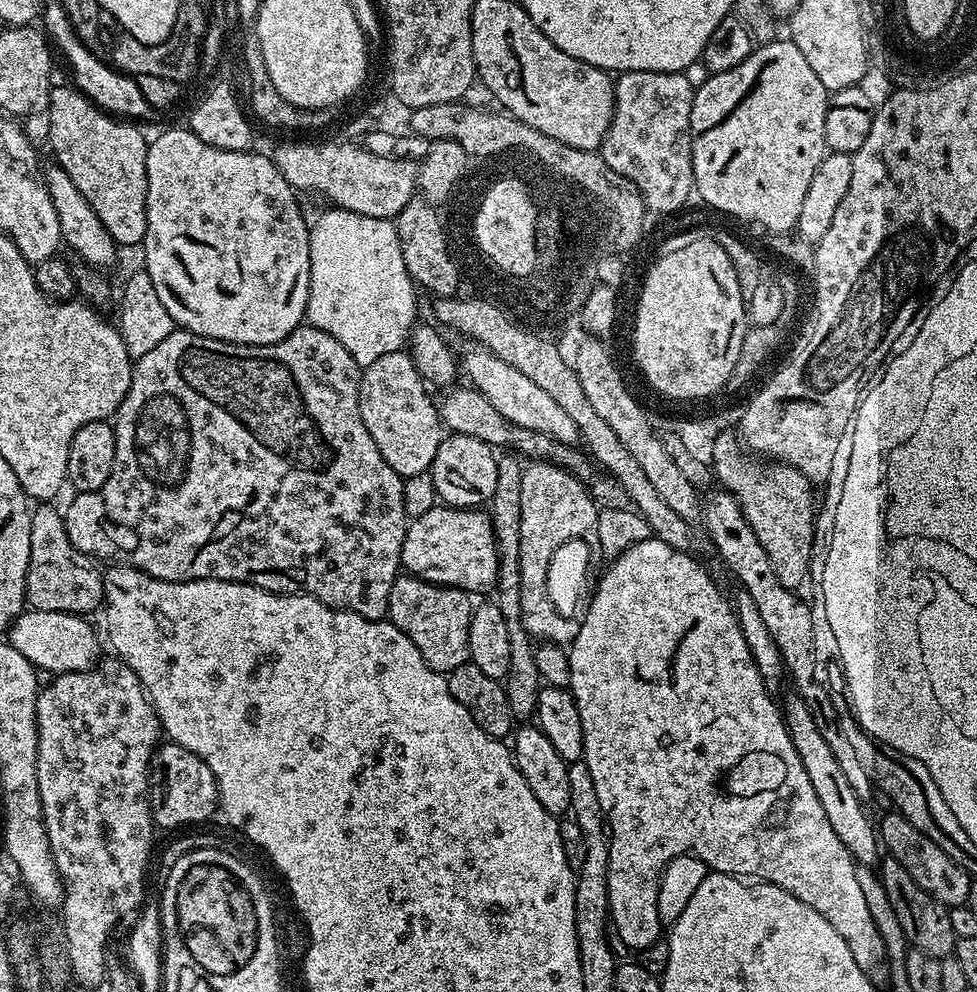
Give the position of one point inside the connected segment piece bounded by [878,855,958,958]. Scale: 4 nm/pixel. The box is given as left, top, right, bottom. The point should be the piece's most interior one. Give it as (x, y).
(926, 922)

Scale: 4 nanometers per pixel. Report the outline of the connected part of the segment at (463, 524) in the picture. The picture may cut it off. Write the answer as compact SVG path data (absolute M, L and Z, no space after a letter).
M437 506L426 510L426 514L415 517L409 523L402 550L401 565L411 575L419 576L421 580L429 580L432 584L445 584L448 588L461 588L469 594L484 592L493 587L499 574L499 554L496 550L495 534L492 529L492 519L489 513L476 508L450 508Z

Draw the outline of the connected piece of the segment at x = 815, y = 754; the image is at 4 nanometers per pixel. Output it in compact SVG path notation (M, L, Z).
M789 694L782 700L784 725L788 727L790 738L798 750L798 758L802 758L802 766L814 785L814 794L818 794L818 802L822 802L822 810L826 810L826 819L830 822L830 830L838 834L838 838L847 846L849 854L857 865L875 865L882 856L882 844L878 839L877 829L868 821L864 813L865 805L860 795L850 786L846 774L842 774L842 766L838 766L838 758L834 758L834 750L830 750L826 738L822 738L822 730L818 730L818 722L814 722L814 714L806 706L801 696Z

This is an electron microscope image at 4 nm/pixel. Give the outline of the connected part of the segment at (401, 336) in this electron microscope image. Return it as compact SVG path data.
M335 206L329 207L329 209L329 212L322 213L316 221L314 219L311 221L310 231L308 233L308 245L310 246L310 286L308 287L306 320L311 327L322 330L326 334L330 334L330 338L342 342L342 346L346 346L346 350L350 350L350 358L354 358L354 362L363 369L366 366L370 366L370 362L375 362L376 359L382 358L382 354L399 352L409 343L412 329L417 323L416 292L418 293L418 288L412 276L406 270L406 262L402 258L402 246L398 242L396 226L392 220L370 218L366 214L354 214L350 210Z

